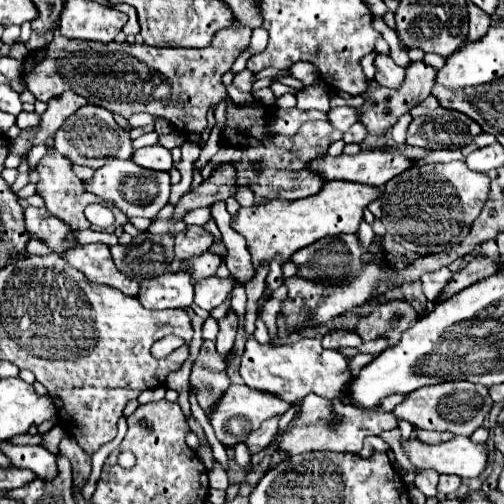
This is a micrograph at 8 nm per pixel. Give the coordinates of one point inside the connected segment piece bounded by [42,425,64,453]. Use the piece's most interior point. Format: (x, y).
(53, 437)

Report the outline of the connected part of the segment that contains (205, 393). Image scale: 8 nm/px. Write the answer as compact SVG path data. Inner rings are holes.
M204 341L200 355L192 367L192 391L198 395L198 405L204 409L208 421L212 405L220 401L228 385L232 385L232 381L226 373L226 359L216 353L214 341Z

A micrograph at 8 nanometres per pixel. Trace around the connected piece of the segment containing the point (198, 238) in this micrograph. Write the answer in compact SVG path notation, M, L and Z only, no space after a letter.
M188 227L186 231L176 235L176 257L170 263L170 271L180 269L180 263L184 255L194 257L198 253L204 253L212 245L212 233L208 233L204 227Z

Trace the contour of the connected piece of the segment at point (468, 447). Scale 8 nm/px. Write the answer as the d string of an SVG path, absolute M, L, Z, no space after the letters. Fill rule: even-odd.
M454 437L448 443L424 445L418 439L402 443L408 459L422 469L436 469L458 477L478 477L488 465L488 445L474 443L470 437Z

